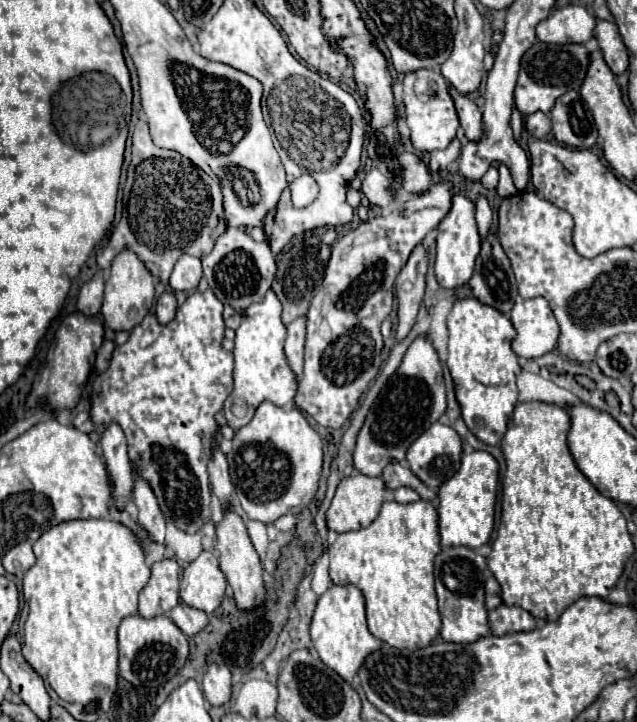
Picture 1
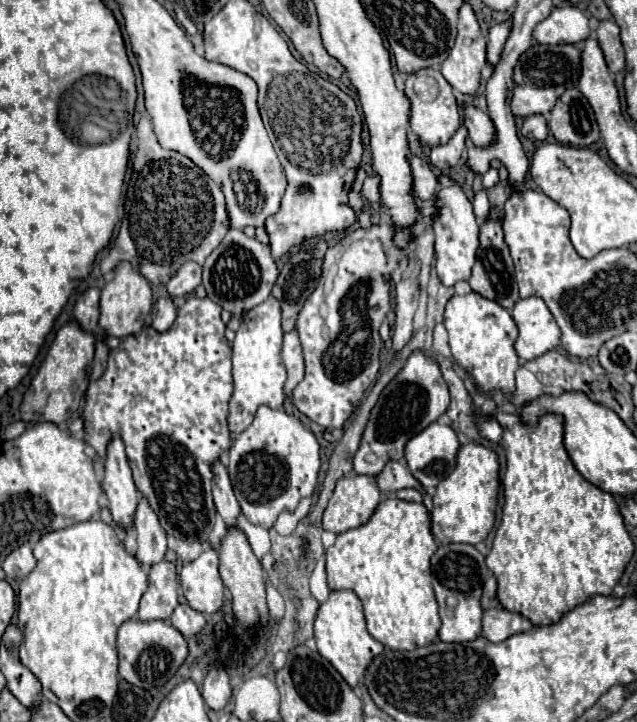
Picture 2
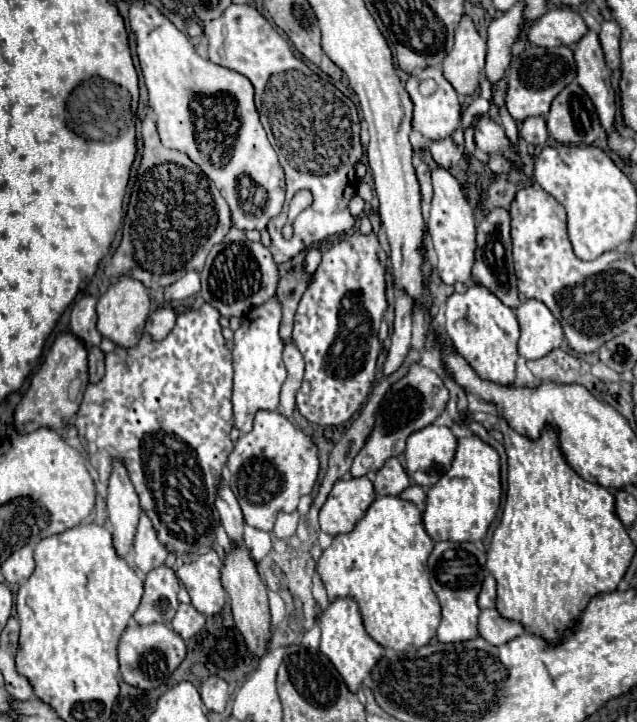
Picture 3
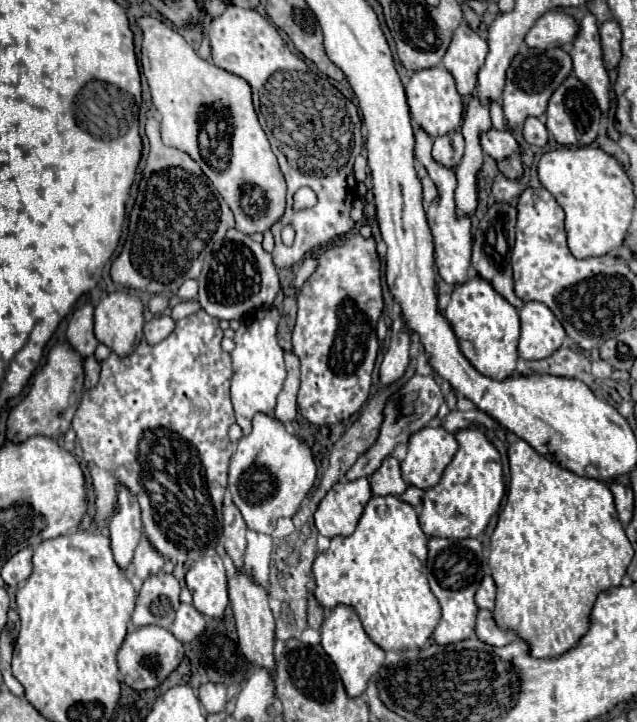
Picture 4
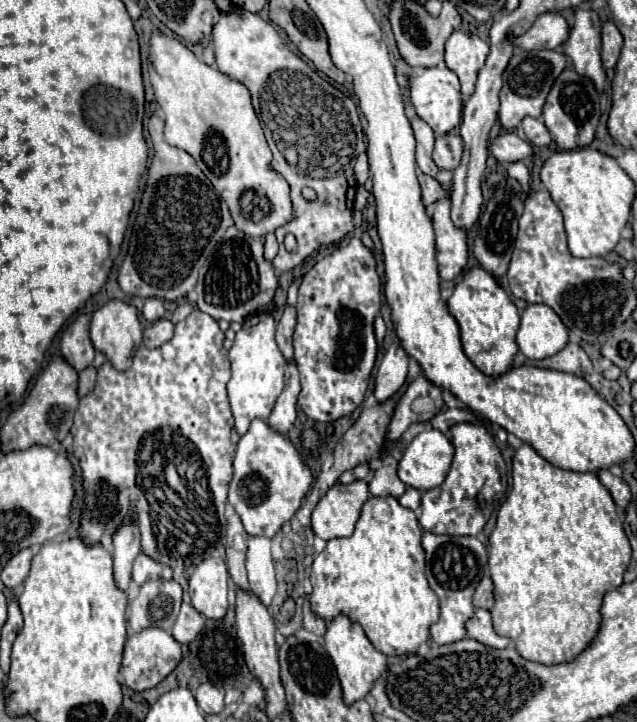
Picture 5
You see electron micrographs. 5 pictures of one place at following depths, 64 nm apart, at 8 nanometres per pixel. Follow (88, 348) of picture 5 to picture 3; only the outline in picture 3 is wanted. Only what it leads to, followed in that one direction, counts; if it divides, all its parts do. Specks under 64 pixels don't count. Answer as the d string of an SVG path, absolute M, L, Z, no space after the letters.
M82 296L70 314L70 330L80 336L86 346L98 346L102 340L96 330L96 300L96 296Z

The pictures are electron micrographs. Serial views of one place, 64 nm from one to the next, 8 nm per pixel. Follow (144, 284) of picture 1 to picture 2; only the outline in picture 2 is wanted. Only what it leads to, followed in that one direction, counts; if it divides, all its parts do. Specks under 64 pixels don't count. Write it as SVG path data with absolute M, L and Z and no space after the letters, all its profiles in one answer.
M120 262L114 268L114 278L110 282L106 282L102 288L100 322L98 322L100 328L108 336L118 336L118 338L124 338L128 334L138 334L144 328L150 310L152 310L150 282L142 274L138 274L138 270L134 270L134 266L130 262Z

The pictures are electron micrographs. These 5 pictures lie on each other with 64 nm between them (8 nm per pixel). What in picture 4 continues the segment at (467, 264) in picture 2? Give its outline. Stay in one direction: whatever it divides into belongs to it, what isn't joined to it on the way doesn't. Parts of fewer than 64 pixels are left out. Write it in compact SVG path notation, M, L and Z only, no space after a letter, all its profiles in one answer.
M418 126L416 128L416 158L426 166L428 176L432 178L432 182L436 184L438 190L438 198L434 198L434 202L430 204L426 218L428 218L428 226L434 238L434 262L438 268L440 278L446 284L462 284L468 280L468 266L470 266L470 256L472 256L472 222L470 216L458 216L456 214L456 202L454 202L454 190L456 190L456 176L452 170L440 166L434 162L434 158L430 156L432 150L432 138Z

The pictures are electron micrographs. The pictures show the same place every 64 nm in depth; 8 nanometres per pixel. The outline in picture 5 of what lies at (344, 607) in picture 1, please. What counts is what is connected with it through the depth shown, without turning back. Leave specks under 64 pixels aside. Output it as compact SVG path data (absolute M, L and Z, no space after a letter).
M338 614L326 624L326 634L324 634L324 648L330 654L336 674L342 684L344 692L344 702L352 704L356 700L362 700L366 692L374 686L374 682L384 674L386 670L386 656L378 652L372 642L366 638L362 626L358 622L352 622L346 614Z

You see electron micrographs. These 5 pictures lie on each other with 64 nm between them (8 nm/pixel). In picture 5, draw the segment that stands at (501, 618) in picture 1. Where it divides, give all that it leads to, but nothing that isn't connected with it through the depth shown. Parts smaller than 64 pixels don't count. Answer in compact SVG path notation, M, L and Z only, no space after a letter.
M478 608L474 612L474 616L468 620L466 624L466 630L468 630L468 636L490 646L490 648L506 648L510 646L510 638L506 636L498 636L494 626L492 626L492 620L490 620L490 612L488 610L482 610Z

